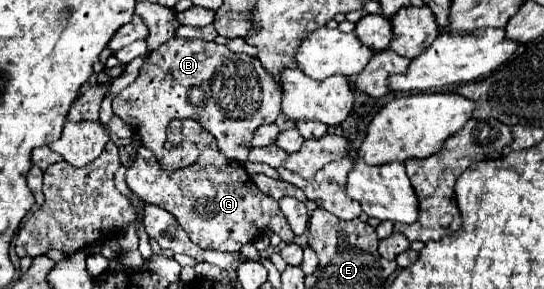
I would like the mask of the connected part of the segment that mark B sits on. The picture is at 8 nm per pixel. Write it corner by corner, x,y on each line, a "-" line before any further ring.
174,37
144,59
134,83
112,95
112,109
142,137
142,145
156,155
164,151
166,127
172,119
194,119
214,135
218,149
228,159
244,163
248,161
254,131
264,123
276,121
280,101
282,93
256,57
232,53
226,45
216,45
214,41

